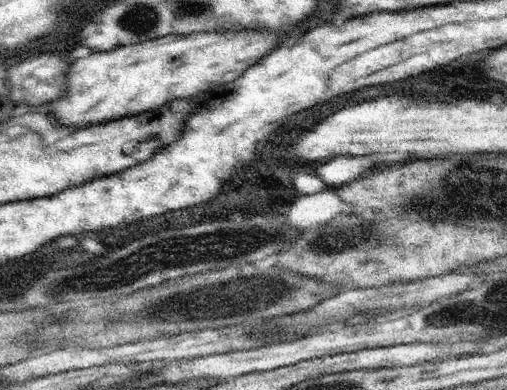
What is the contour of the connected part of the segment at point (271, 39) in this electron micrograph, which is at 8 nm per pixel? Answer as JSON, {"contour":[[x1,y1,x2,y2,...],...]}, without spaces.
{"contour":[[244,30,228,34,164,36,144,44,90,54,76,60,66,72,66,96,46,104,44,110,48,110,48,116,52,118,56,112,56,124,78,128,142,114,172,100,194,98,218,84,230,84,248,68,262,62,276,44,278,36,274,32]]}

